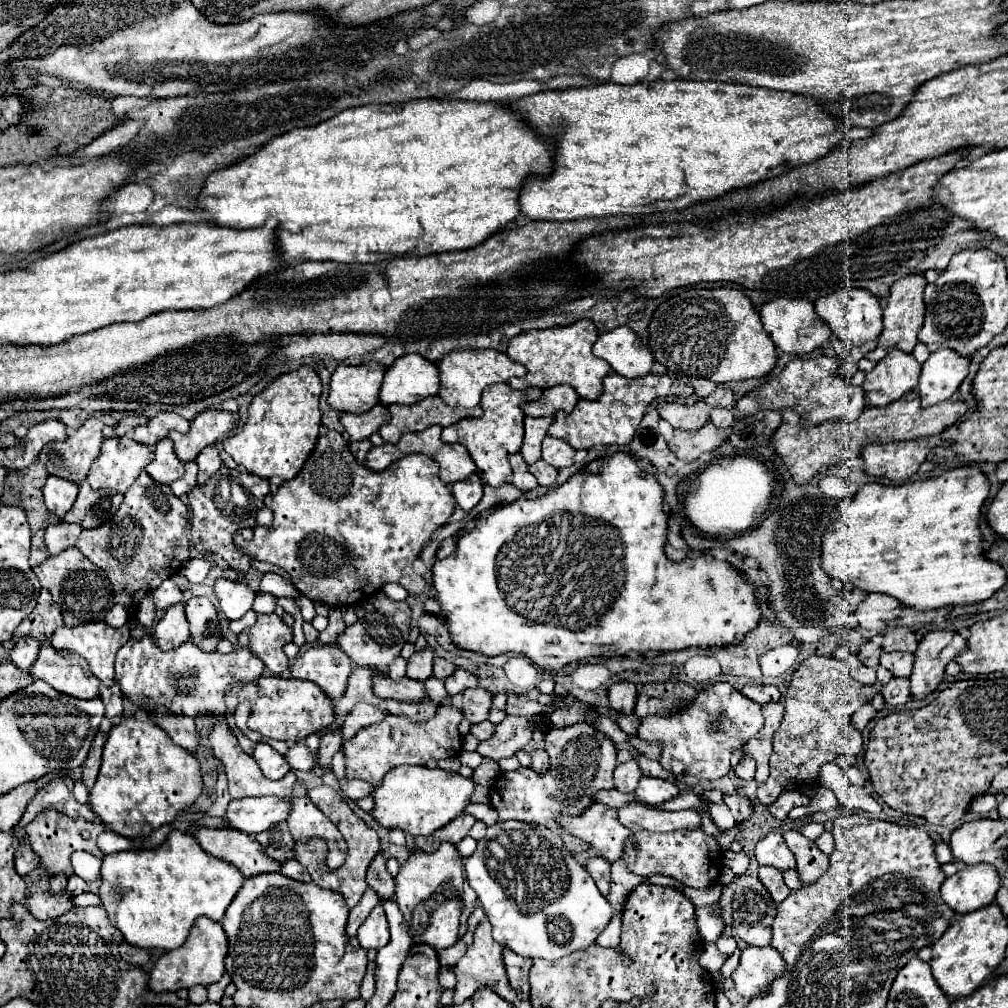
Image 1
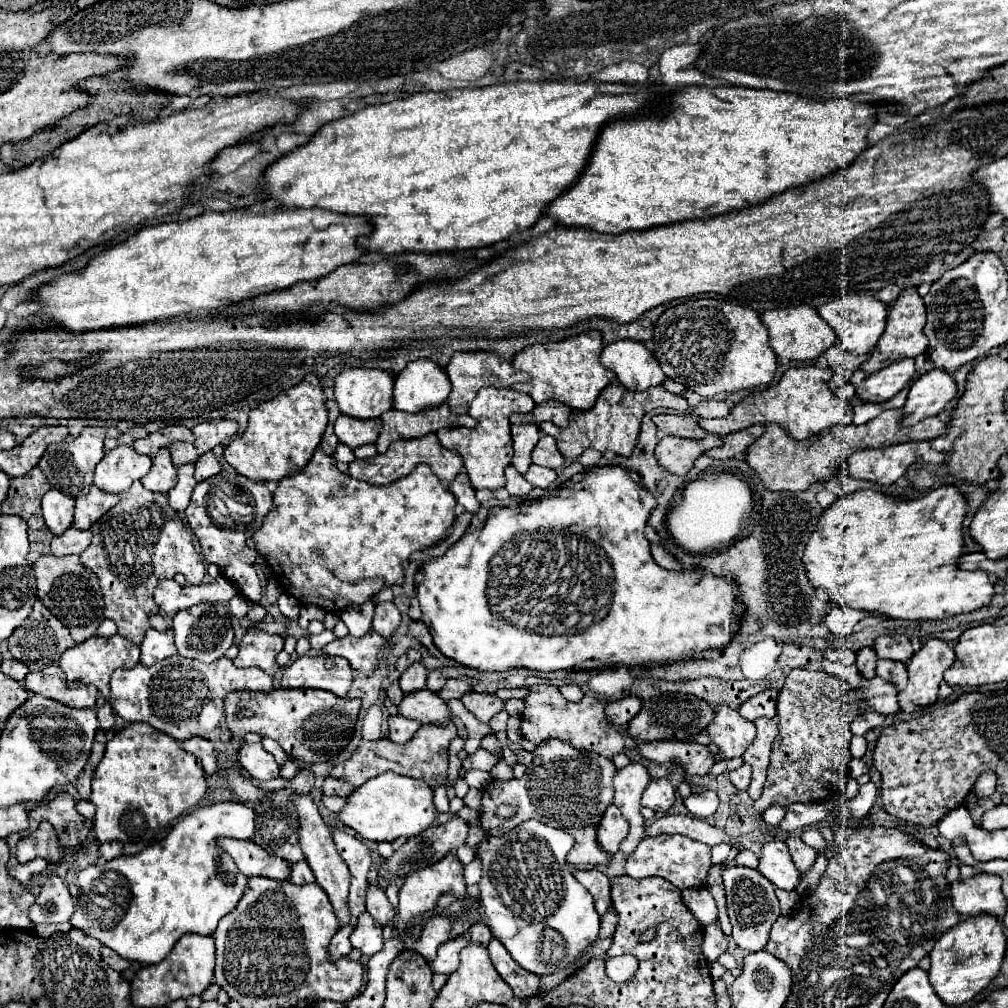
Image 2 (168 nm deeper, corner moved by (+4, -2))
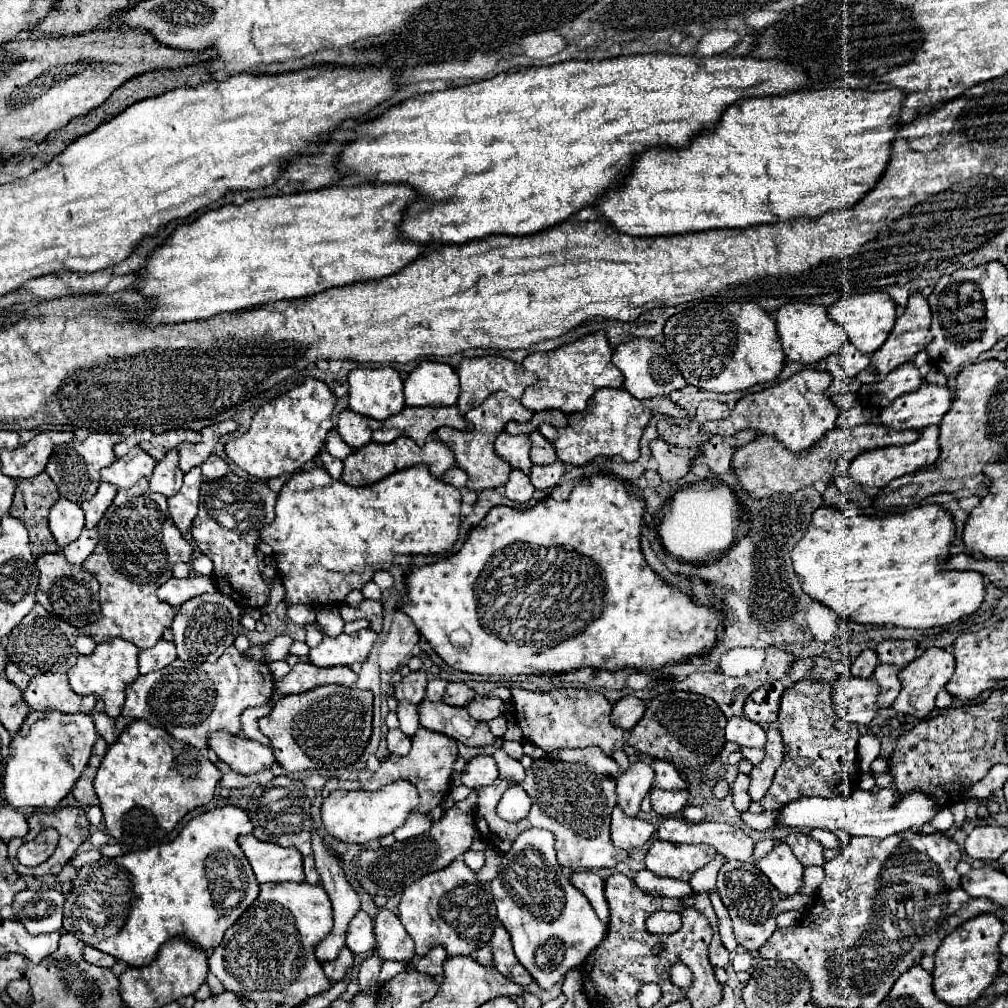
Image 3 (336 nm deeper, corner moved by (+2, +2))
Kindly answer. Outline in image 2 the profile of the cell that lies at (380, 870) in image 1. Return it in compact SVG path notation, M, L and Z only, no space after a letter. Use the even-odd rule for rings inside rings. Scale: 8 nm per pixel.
M370 885L368 887L368 895L366 895L366 911L374 917L374 921L380 927L386 927L390 923L394 923L394 907L390 905L386 893L378 887L378 885Z

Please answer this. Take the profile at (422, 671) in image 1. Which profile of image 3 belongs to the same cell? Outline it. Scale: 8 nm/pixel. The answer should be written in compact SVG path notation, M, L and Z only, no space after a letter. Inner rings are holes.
M410 671L400 679L400 683L394 689L394 697L398 701L408 701L408 703L420 703L426 693L426 681L428 675L424 671Z

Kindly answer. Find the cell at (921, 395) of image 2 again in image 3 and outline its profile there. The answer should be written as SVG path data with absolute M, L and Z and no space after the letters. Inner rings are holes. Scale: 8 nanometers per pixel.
M922 383L916 391L898 397L880 411L880 423L892 429L924 429L938 425L950 409L952 395L946 385Z

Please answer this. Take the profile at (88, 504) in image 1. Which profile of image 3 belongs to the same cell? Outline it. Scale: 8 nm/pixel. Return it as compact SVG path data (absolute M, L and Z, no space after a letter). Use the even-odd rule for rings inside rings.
M100 483L96 495L92 499L88 499L88 501L82 503L82 509L86 513L86 527L88 529L92 529L92 527L98 525L98 521L104 515L104 511L110 507L116 491L118 491L116 485L112 485L112 483Z

